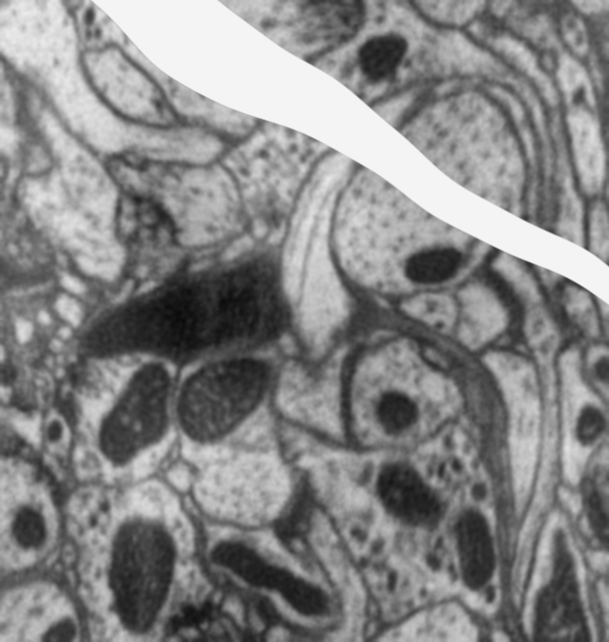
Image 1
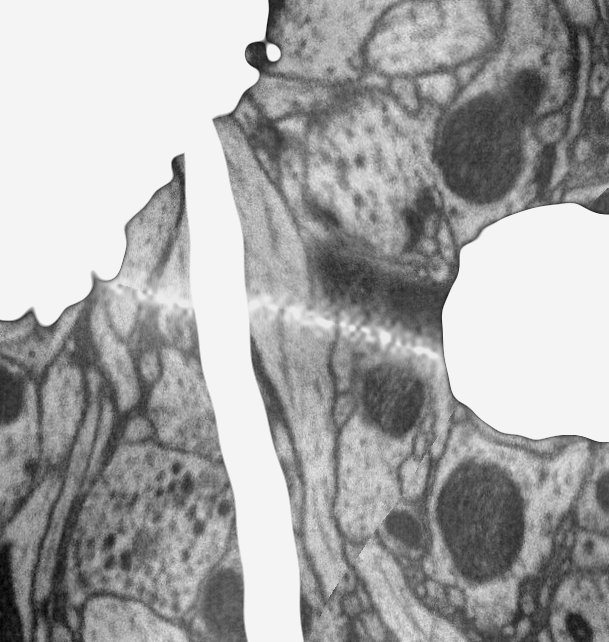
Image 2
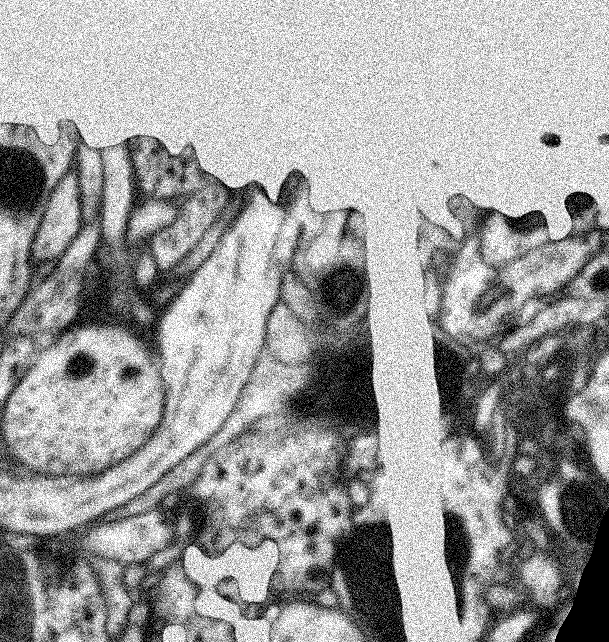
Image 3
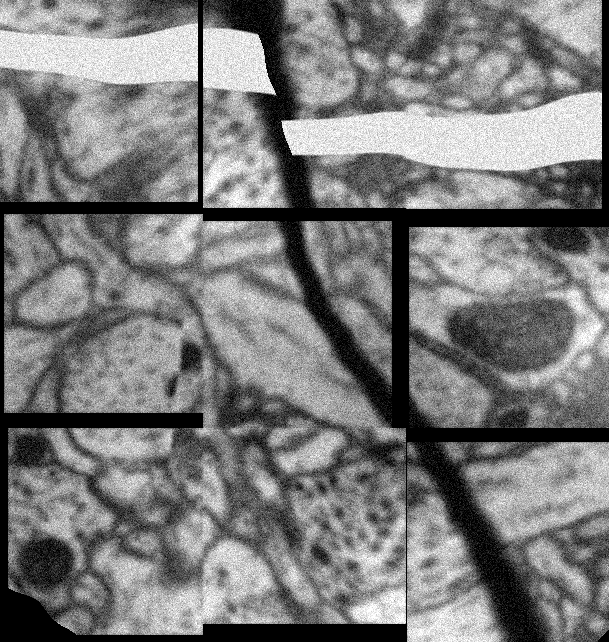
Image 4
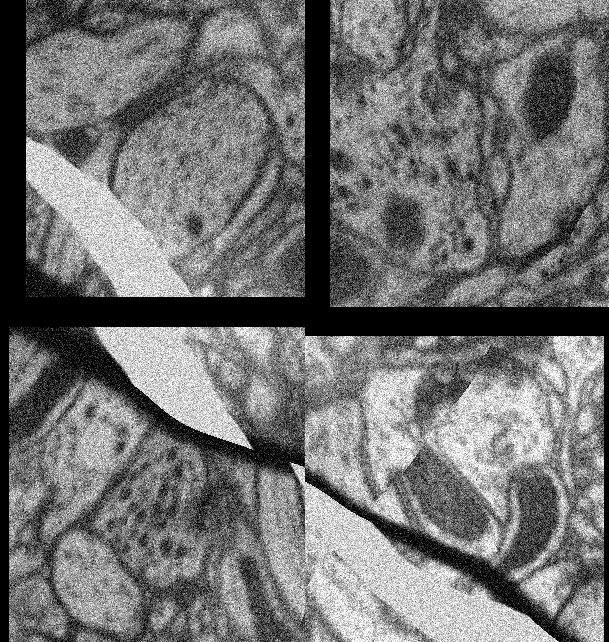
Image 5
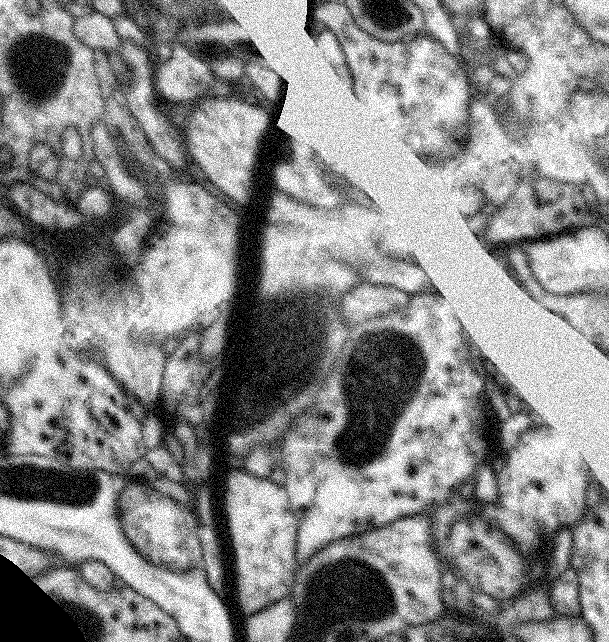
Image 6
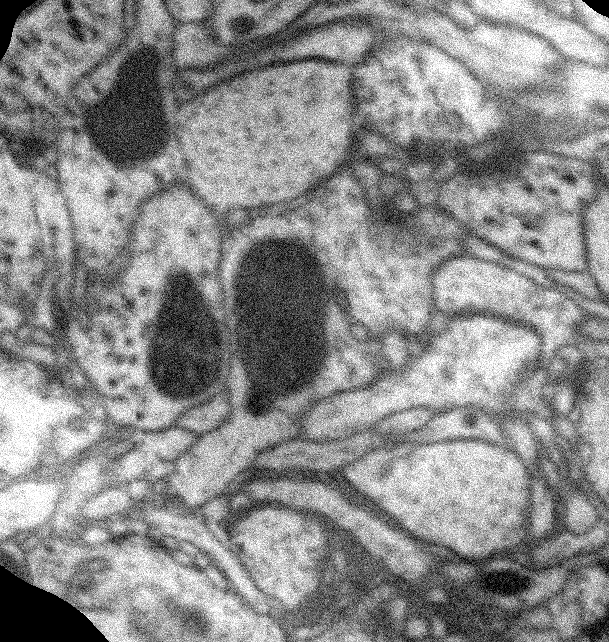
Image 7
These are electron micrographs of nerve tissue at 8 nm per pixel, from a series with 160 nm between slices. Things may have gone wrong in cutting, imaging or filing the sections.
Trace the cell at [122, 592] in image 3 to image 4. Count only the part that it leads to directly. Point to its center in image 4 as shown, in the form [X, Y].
[5, 116]

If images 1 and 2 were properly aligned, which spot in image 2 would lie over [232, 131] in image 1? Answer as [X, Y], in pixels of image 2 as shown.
[296, 91]

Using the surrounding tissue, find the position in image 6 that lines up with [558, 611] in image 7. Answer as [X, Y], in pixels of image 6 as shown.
[169, 4]

